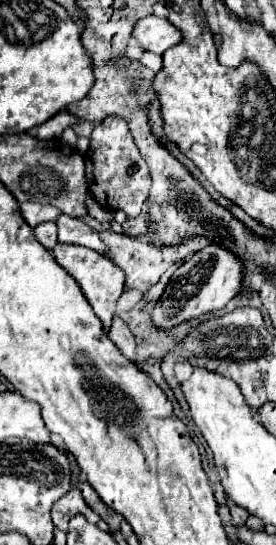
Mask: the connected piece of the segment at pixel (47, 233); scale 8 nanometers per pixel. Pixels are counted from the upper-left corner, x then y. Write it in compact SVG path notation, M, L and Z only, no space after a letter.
M42 222L42 224L38 224L36 228L34 228L34 234L36 234L36 240L44 246L44 248L48 248L48 250L52 250L54 246L56 246L56 224L54 222Z

